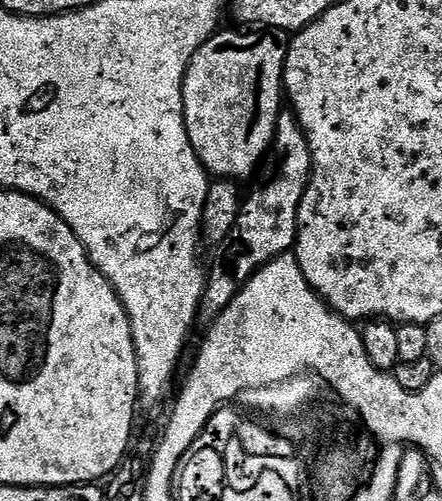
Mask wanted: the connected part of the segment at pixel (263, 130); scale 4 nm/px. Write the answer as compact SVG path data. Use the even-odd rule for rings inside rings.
M250 26L245 30L238 31L242 32L219 30L204 42L204 46L200 46L200 50L196 50L196 54L192 54L192 62L188 66L186 76L182 80L182 97L184 98L184 122L188 130L188 138L192 142L192 150L196 150L196 154L200 158L200 162L206 167L207 173L213 174L218 178L243 182L242 180L248 179L261 164L263 167L270 150L270 143L274 141L274 131L278 125L278 114L284 108L282 71L286 69L288 34L283 28L263 28L261 26Z

